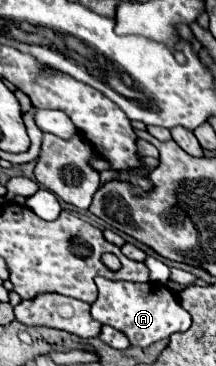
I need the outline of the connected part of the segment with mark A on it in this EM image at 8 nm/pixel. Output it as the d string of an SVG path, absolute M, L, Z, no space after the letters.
M95 280L99 288L99 298L91 304L91 316L107 326L121 330L131 346L149 348L151 344L169 338L175 332L185 332L191 328L191 314L181 308L181 302L173 290L165 284L141 284L141 282L127 282L127 280Z

